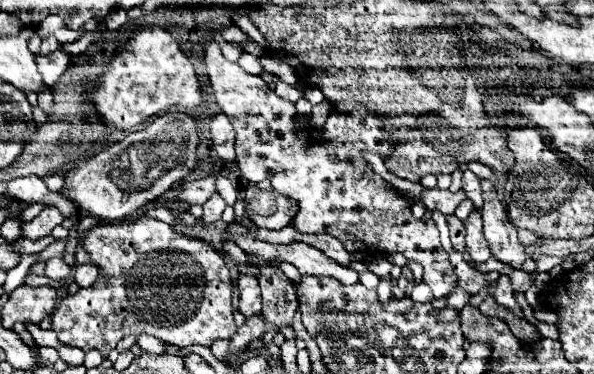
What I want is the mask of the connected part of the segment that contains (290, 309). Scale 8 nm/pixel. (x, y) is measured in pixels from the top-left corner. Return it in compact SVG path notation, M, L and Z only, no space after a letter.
M258 267L257 277L262 289L262 317L274 327L286 327L292 323L298 311L298 299L292 281L280 269Z

